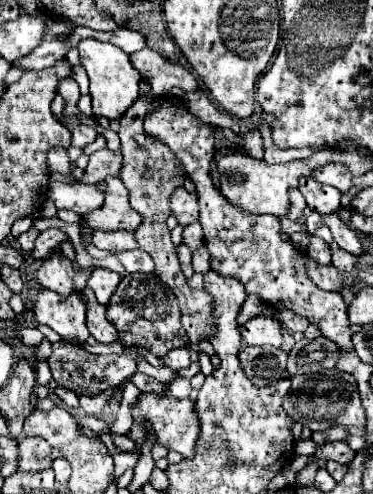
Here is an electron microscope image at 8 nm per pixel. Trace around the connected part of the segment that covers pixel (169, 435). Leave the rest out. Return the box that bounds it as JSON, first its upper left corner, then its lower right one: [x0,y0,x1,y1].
[124,395,198,457]

